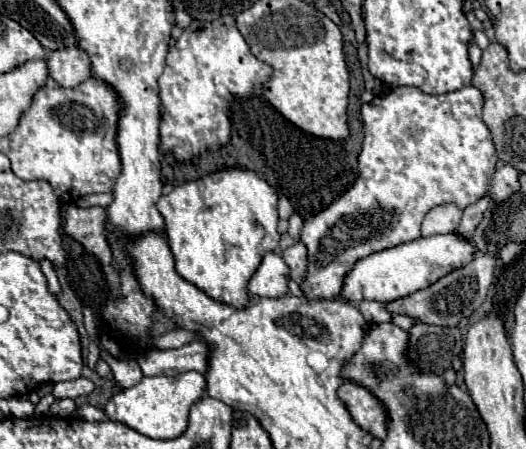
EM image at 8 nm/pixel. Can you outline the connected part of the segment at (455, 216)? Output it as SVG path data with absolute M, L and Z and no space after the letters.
M451 203L433 207L423 219L423 227L421 227L423 237L451 233L457 227L457 223L461 221L461 215L463 215L463 211Z

